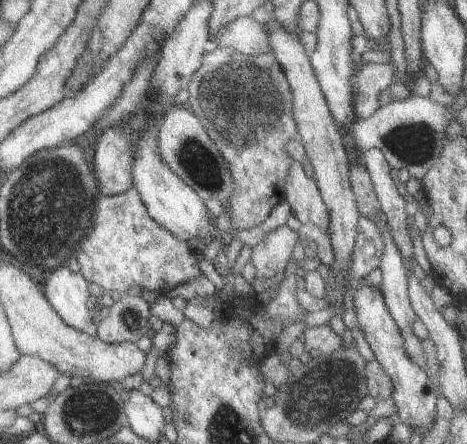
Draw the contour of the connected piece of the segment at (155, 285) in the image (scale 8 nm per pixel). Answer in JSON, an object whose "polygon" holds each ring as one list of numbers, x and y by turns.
{"polygon":[[135,188,112,196,99,196,93,209,89,231,75,251,79,273,89,283,120,294,133,286,166,294,182,283,201,277,198,253,151,219]]}

